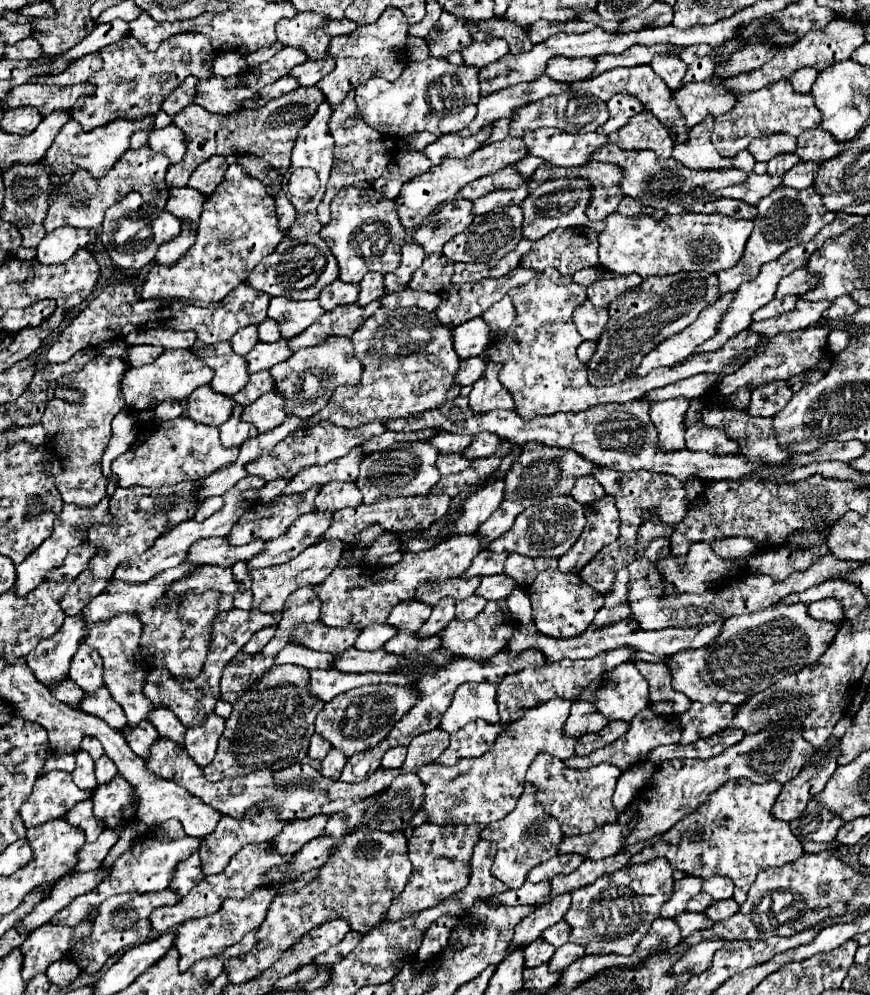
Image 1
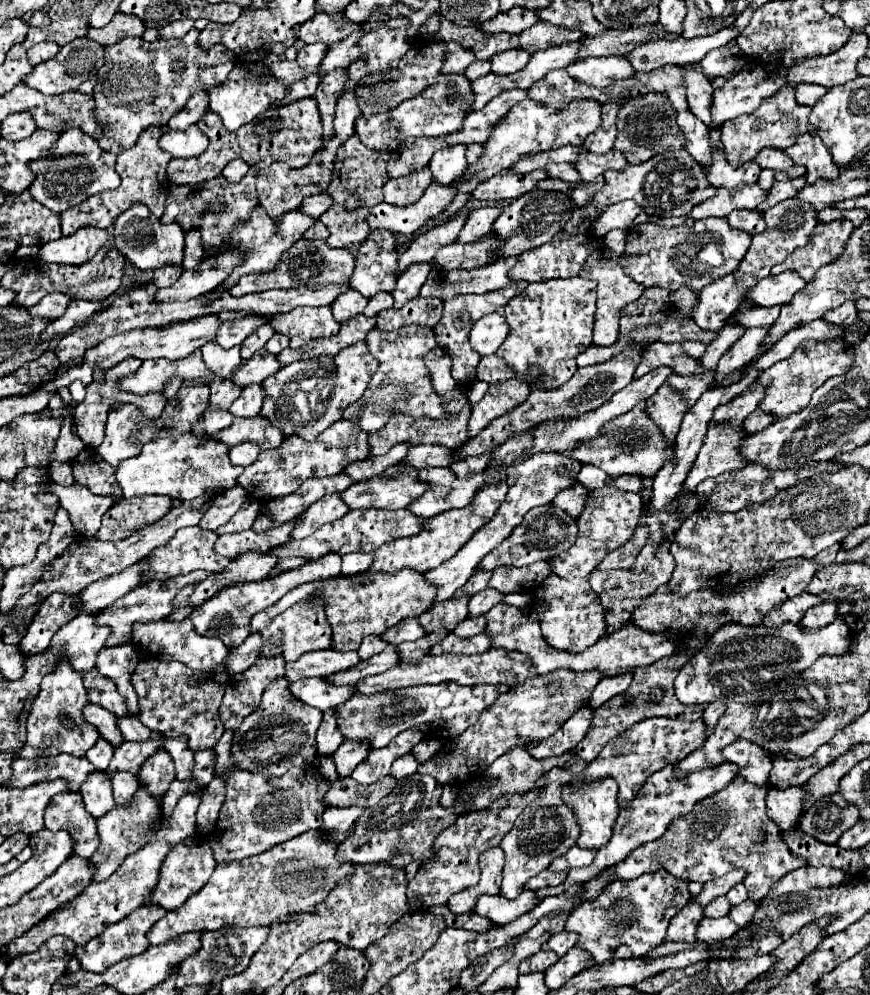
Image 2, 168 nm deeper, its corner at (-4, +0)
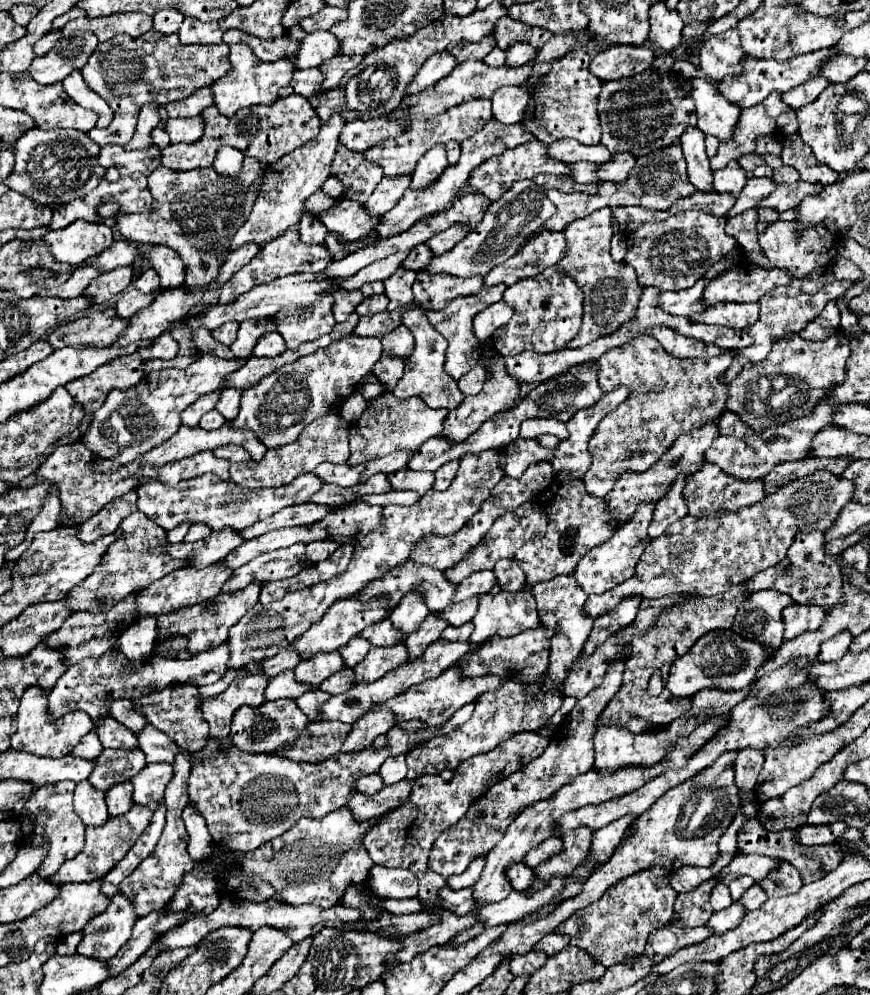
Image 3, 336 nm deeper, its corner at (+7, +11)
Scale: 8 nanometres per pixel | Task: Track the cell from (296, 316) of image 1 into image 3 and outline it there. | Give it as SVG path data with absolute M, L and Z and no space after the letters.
M322 293L310 307L286 307L280 309L280 313L274 315L276 331L284 337L288 349L296 349L302 341L318 339L320 335L330 333L334 327L334 315L332 315L332 295Z

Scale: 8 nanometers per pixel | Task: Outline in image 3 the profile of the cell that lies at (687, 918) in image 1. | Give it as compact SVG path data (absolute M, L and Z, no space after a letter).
M732 903L730 907L722 909L722 911L716 911L708 921L706 921L706 927L710 927L714 933L726 933L730 929L734 929L734 925L738 925L738 921L742 921L744 917L744 909L736 903Z

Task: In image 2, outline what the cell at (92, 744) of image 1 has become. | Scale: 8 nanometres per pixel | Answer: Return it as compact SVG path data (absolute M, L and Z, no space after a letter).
M97 740L97 744L87 752L87 760L99 770L99 772L105 772L107 770L107 766L109 766L109 762L111 762L111 758L113 758L113 746L109 744L109 742L105 742L105 740Z

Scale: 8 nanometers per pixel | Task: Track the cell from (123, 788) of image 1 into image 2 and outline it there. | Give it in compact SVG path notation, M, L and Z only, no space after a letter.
M139 788L133 802L127 806L115 806L115 810L111 810L109 814L105 814L103 818L97 820L97 834L101 838L99 848L95 850L95 854L89 858L89 864L95 866L95 874L93 874L93 882L103 882L107 880L121 864L123 860L137 852L139 848L143 848L149 842L151 832L157 832L157 828L161 828L161 816L159 816L159 804L153 796L147 794L145 788Z

